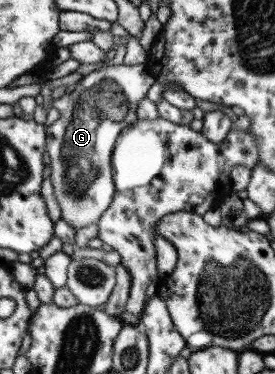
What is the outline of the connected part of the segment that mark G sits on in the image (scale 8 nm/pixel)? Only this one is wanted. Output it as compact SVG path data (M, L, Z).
M149 63L136 64L131 67L124 64L101 66L83 76L61 98L52 101L53 107L59 112L59 117L46 127L45 138L45 151L50 159L48 167L53 186L52 194L60 208L60 217L67 224L71 224L75 231L98 221L101 213L112 203L115 190L110 164L111 151L119 133L138 120L137 103L146 97L147 89L155 81L149 68Z

